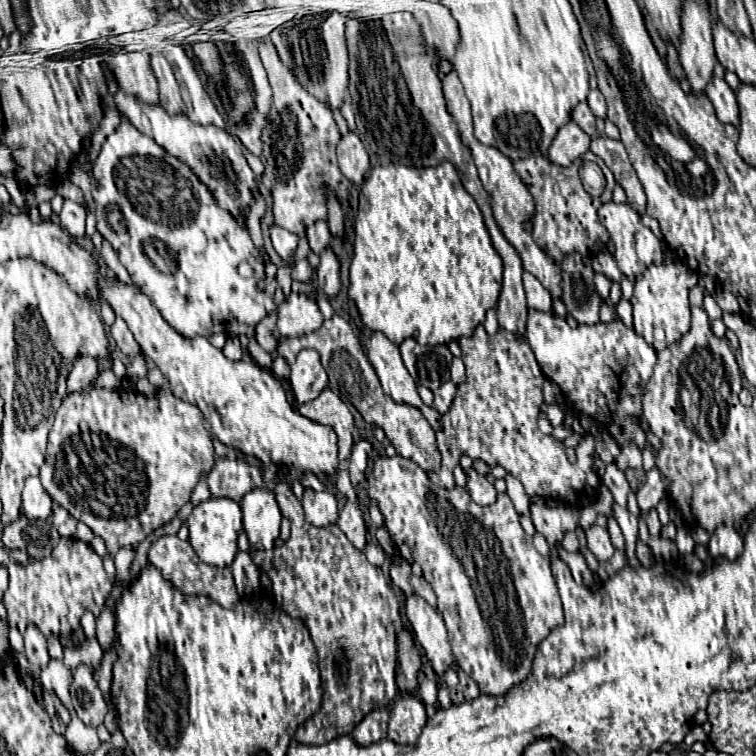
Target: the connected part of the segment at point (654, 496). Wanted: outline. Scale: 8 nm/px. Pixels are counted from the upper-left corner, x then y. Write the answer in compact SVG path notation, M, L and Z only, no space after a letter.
M657 468L645 472L645 480L637 490L637 504L641 510L641 518L645 518L649 510L653 510L665 494L667 494L667 480L663 478L663 474Z

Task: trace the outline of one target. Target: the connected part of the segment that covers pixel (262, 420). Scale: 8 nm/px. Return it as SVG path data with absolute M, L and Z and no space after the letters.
M103 276L99 280L99 294L117 316L121 316L143 354L147 354L157 368L167 376L171 392L191 404L197 404L205 414L211 434L223 444L259 458L263 464L293 464L301 472L319 470L333 476L337 472L337 436L329 426L311 422L295 412L279 380L257 364L243 360L233 362L223 352L209 344L207 338L187 340L157 312L157 306L135 284L125 284L119 278Z

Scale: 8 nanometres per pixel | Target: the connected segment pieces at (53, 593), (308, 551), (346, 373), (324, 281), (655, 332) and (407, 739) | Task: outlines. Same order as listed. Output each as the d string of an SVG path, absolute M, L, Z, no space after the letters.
M61 538L57 548L53 548L51 556L47 556L47 558L33 560L25 567L14 563L9 568L9 584L7 592L3 596L3 602L7 606L9 626L17 628L22 634L29 624L35 624L45 636L59 636L63 632L77 628L79 618L85 608L91 610L95 616L103 610L105 600L113 586L113 582L109 582L109 578L103 570L103 560L95 554L95 550L89 544L75 540L75 538Z
M285 482L275 486L275 496L281 506L281 514L291 522L289 540L273 550L253 552L253 562L271 578L275 602L293 618L301 618L311 632L315 648L319 652L319 666L323 678L323 714L315 714L311 720L297 728L295 740L301 744L325 744L337 736L351 734L351 730L371 712L385 708L393 702L395 686L395 636L403 628L400 606L397 596L383 576L381 568L375 568L367 562L365 554L355 550L347 536L331 524L327 528L315 528L305 522L301 502L293 496L291 488Z
M335 314L331 320L325 320L319 330L309 332L299 338L281 338L277 344L279 356L285 358L289 366L293 364L297 352L301 352L303 348L315 348L319 352L321 364L327 370L329 378L335 378L337 384L345 388L345 392L349 394L349 402L359 410L359 414L365 418L365 422L377 424L385 430L385 434L391 438L395 450L403 458L417 462L427 472L439 468L441 456L435 446L433 428L429 426L429 422L423 418L423 414L415 406L397 404L391 396L385 396L385 392L381 390L381 384L377 380L377 374L375 374L371 362L367 360L367 354L363 352L359 338L353 334L347 320L343 320L341 316Z
M327 246L319 256L321 264L317 268L317 288L327 296L335 296L341 288L341 260L331 246Z
M661 264L649 266L641 280L634 285L631 304L633 308L633 327L656 351L662 351L669 344L677 342L691 326L689 308L689 288L697 284L697 274L683 264Z
M399 696L393 706L391 706L391 712L389 712L389 732L387 732L387 738L391 738L393 742L397 744L415 744L423 726L425 726L425 706L419 698L415 696Z

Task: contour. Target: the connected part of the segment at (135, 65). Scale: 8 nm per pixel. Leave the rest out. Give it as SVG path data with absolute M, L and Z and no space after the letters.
M127 52L113 54L109 58L111 72L119 82L119 88L133 98L139 98L145 104L159 104L157 80L149 68L147 52Z

